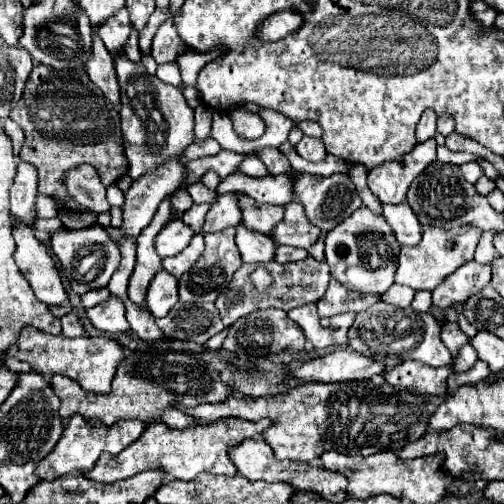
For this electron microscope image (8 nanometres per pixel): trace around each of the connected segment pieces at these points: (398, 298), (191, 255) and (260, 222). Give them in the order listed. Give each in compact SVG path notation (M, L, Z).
M392 285L390 287L390 295L384 297L384 301L392 303L392 305L398 305L398 307L408 307L414 299L416 291L412 291L412 287L402 287L402 285Z
M198 233L198 235L192 237L190 245L188 245L182 253L178 253L176 257L164 259L164 261L162 261L162 267L164 267L168 273L172 273L176 279L180 279L182 273L186 273L186 271L196 263L196 259L198 259L202 253L204 253L204 237Z
M240 195L240 209L242 209L242 223L246 227L252 227L254 231L264 231L270 235L270 231L284 219L284 207L282 205L258 205L252 197Z

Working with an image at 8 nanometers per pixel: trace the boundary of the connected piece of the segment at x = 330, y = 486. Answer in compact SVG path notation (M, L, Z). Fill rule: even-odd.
M262 437L246 439L240 445L236 445L230 451L230 459L238 467L240 475L254 479L254 481L256 479L262 479L268 483L286 481L286 483L292 483L298 491L316 491L328 501L344 501L350 497L348 495L348 477L344 477L342 473L336 473L336 471L328 471L326 467L318 467L318 465L310 465L310 463L302 463L302 461L280 461L280 459L276 459L276 455L272 453L272 447Z

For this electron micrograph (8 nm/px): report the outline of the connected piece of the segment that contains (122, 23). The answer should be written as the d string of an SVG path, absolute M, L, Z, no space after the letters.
M122 7L112 19L106 19L96 29L96 35L104 41L104 45L108 47L108 51L116 53L126 43L126 39L130 35L130 29L132 27L130 27L130 19L128 19L128 9Z

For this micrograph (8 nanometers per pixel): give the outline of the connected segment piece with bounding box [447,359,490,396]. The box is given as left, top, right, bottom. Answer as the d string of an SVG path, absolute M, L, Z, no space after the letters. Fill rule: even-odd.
M478 359L478 361L474 363L474 367L472 367L472 369L464 371L464 373L456 373L456 375L451 374L449 376L447 379L447 395L452 395L456 389L455 381L458 387L460 387L460 385L476 385L476 383L484 381L488 375L490 375L490 367L488 367L488 363L484 363L482 359Z

